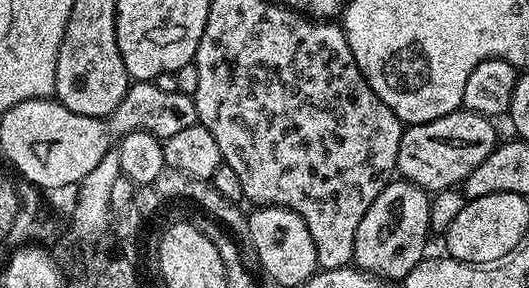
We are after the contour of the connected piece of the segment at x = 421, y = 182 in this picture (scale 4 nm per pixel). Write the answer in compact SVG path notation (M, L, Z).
M463 107L456 109L450 115L439 117L433 121L427 121L421 125L409 125L402 135L402 143L398 143L398 159L396 160L396 173L405 181L410 181L418 188L435 195L441 189L451 189L459 186L490 155L497 147L498 136L491 120L481 115L481 113L472 113L469 109Z

